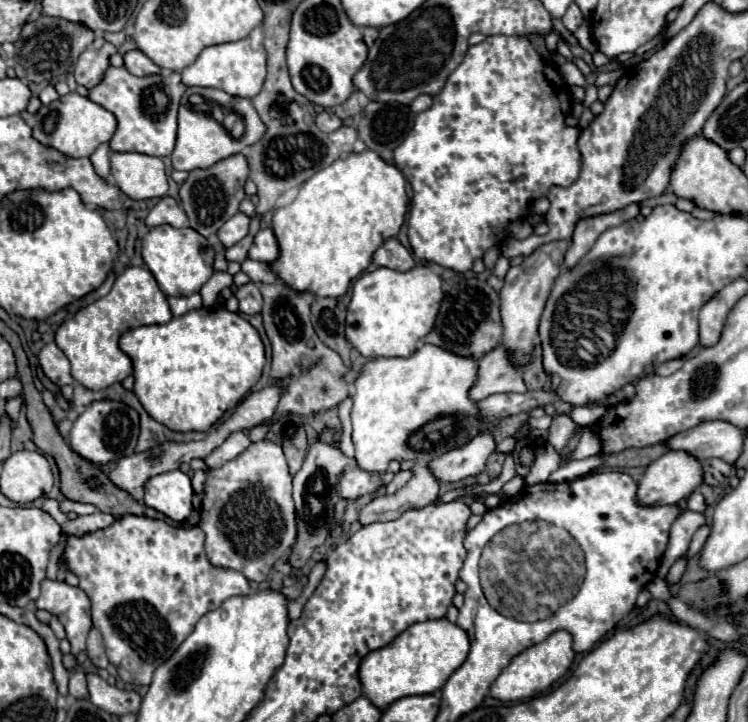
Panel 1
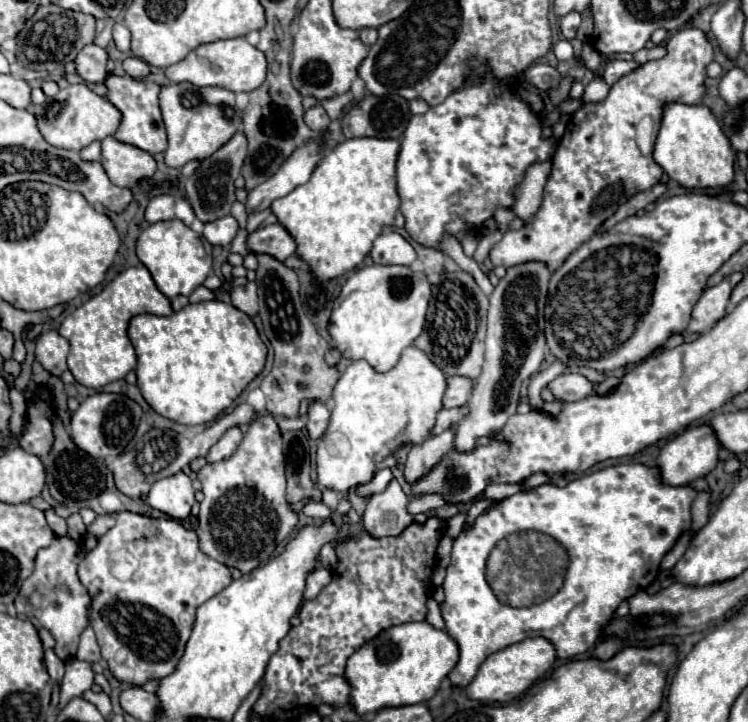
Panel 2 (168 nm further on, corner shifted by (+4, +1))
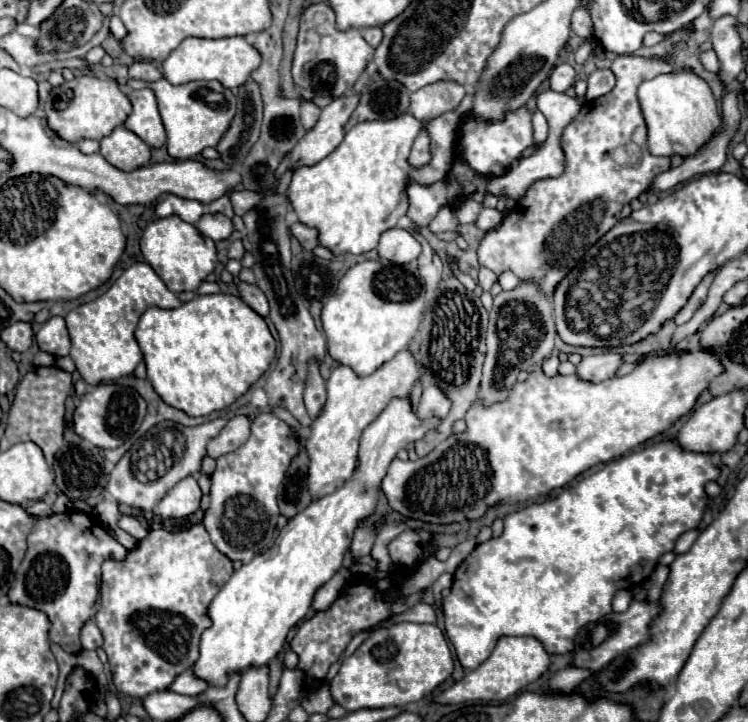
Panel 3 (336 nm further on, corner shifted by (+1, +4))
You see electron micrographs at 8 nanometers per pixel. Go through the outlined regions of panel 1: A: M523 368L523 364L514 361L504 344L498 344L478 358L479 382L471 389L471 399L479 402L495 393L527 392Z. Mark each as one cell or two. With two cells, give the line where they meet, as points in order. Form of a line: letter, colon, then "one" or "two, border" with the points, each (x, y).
A: one

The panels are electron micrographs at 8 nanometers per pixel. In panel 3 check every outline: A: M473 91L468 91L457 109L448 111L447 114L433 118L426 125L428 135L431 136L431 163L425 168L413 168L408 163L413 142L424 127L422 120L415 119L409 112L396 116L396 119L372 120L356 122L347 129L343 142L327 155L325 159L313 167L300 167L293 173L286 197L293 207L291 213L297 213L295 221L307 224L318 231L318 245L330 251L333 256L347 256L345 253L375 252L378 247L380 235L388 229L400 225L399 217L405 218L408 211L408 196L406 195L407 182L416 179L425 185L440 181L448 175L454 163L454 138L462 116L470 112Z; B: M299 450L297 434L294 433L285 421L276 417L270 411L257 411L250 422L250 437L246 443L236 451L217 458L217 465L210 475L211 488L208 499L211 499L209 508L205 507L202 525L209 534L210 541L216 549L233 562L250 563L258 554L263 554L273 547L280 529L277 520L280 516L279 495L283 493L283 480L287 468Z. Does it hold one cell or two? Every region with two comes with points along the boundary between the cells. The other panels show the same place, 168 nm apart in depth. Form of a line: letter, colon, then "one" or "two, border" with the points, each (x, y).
A: one
B: one

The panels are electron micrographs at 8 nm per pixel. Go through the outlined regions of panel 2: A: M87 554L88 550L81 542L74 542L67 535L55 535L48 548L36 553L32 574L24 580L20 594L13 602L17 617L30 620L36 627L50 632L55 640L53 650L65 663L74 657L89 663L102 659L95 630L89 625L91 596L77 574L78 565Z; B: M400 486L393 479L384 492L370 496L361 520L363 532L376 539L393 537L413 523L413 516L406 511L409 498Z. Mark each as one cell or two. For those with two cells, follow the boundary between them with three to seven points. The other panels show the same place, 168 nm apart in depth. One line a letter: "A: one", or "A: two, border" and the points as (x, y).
A: two, border (88, 624), (79, 635), (76, 656)
B: one

